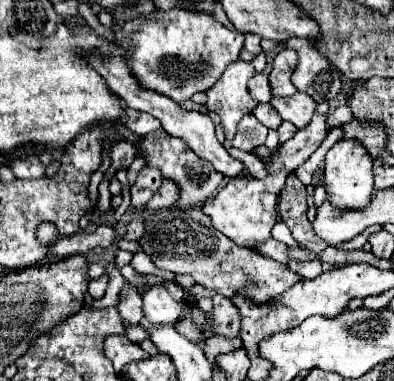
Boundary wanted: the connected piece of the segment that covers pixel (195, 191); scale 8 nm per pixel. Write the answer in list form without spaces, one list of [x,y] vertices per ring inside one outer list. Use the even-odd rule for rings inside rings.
[[[163,129],[159,131],[153,131],[149,135],[145,135],[139,143],[139,149],[143,151],[145,159],[147,159],[147,165],[151,167],[157,167],[161,169],[163,177],[165,179],[173,179],[177,181],[179,189],[181,189],[181,197],[179,197],[179,203],[177,207],[183,207],[183,209],[193,209],[193,207],[201,207],[211,195],[217,193],[219,185],[223,183],[223,175],[217,173],[207,161],[201,161],[189,147],[183,139],[177,139],[177,137],[171,137],[169,133],[165,133]]]

